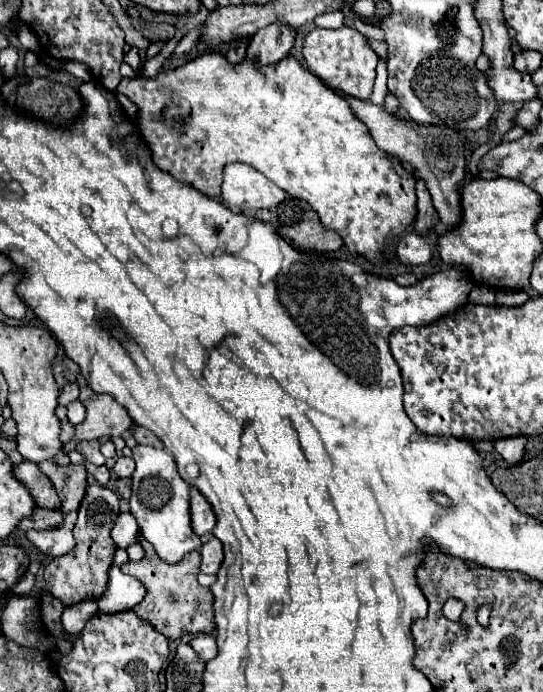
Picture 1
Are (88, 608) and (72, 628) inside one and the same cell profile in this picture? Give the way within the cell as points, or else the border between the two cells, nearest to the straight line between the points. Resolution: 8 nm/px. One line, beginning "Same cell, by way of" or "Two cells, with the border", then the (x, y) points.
Same cell, by way of (79, 617)

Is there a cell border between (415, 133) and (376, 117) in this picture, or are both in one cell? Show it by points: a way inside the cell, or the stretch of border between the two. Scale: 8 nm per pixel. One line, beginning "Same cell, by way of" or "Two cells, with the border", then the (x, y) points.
Same cell, by way of (396, 122)

